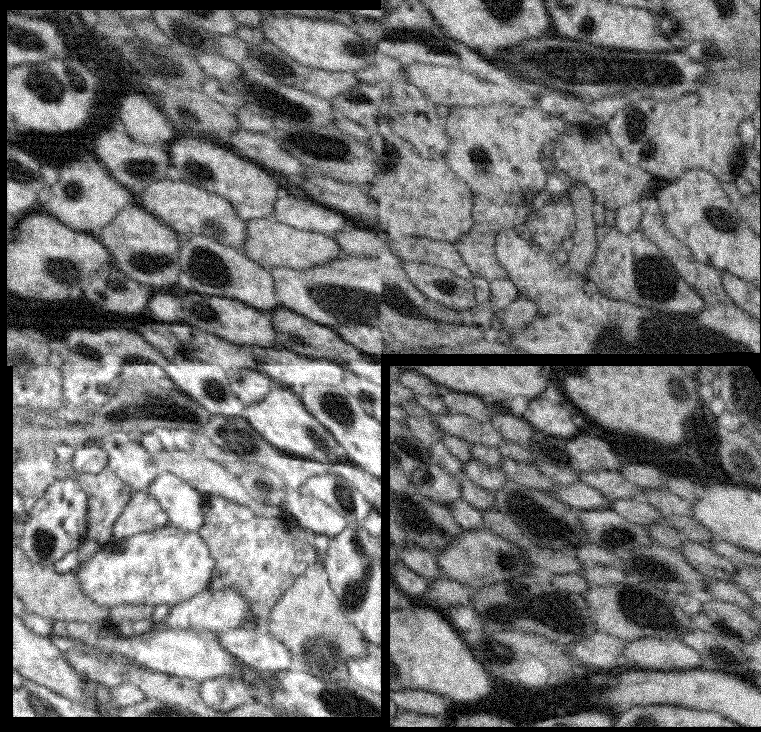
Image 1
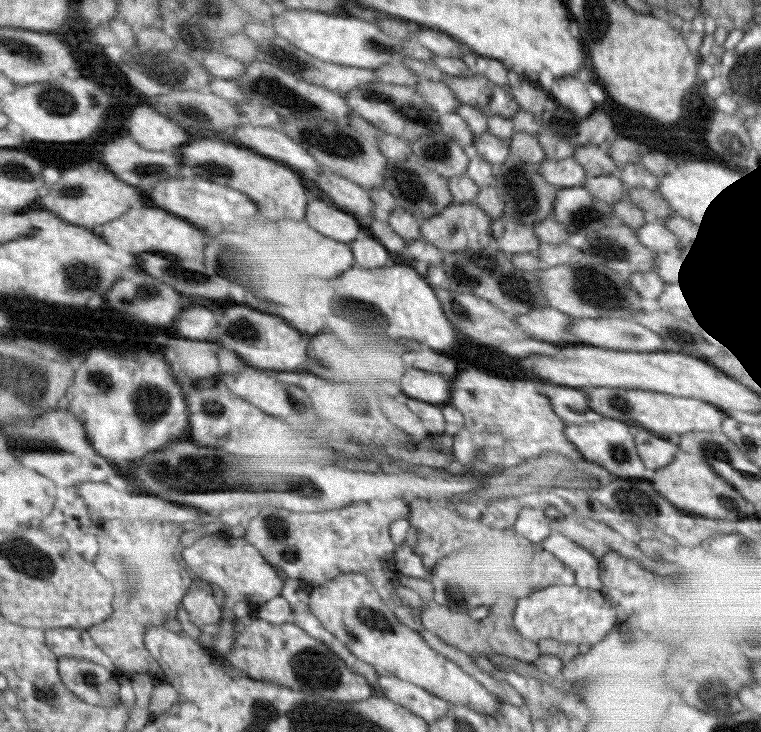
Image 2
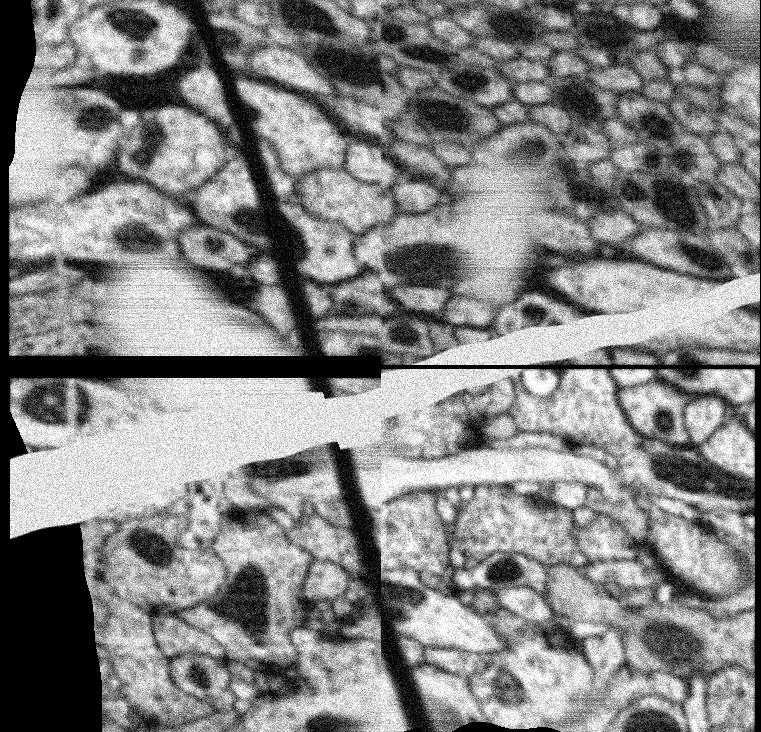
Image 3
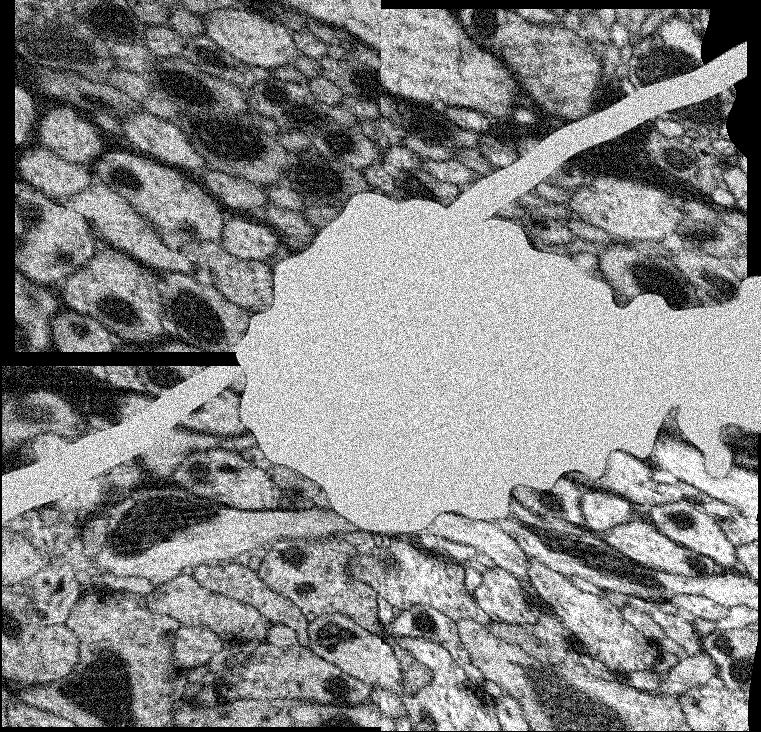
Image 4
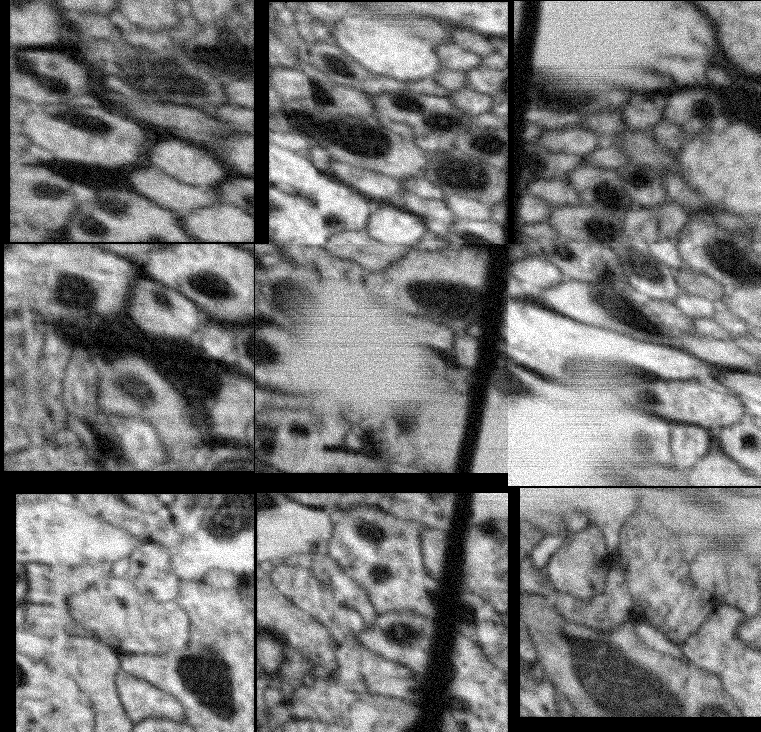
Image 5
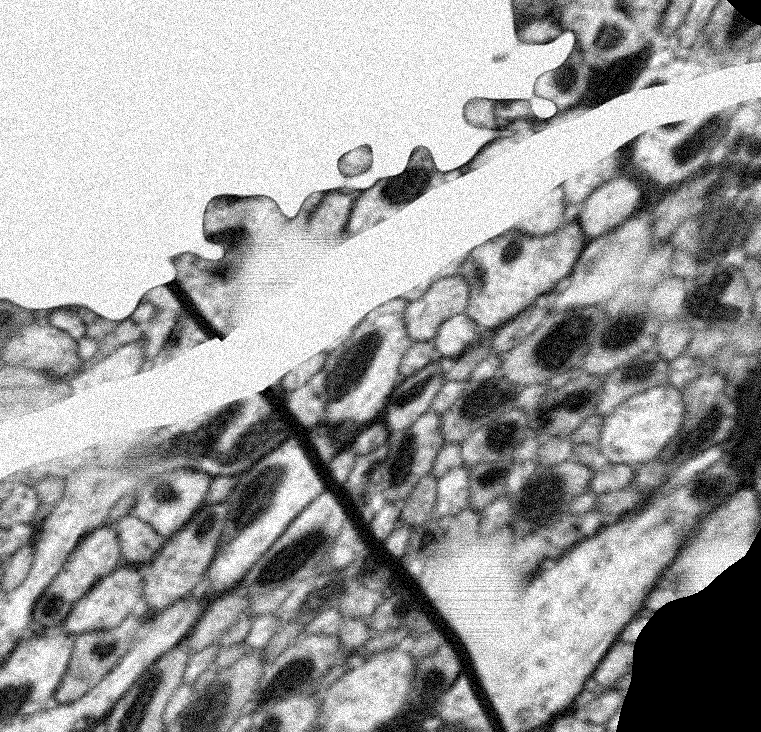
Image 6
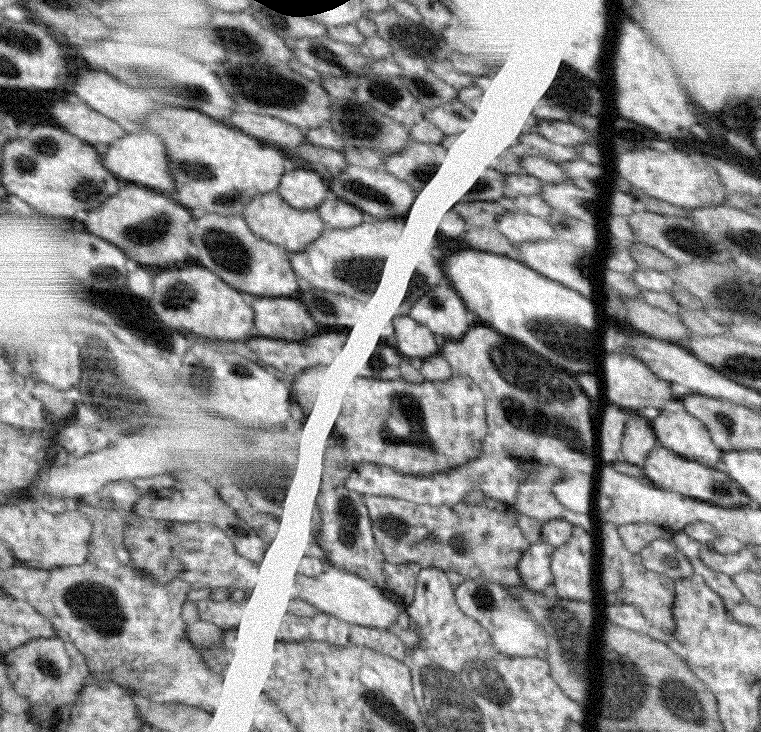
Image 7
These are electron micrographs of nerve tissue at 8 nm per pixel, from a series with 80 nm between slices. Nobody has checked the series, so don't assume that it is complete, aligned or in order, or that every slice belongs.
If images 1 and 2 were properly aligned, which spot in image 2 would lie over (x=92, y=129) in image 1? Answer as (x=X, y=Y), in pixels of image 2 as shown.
(x=107, y=138)

